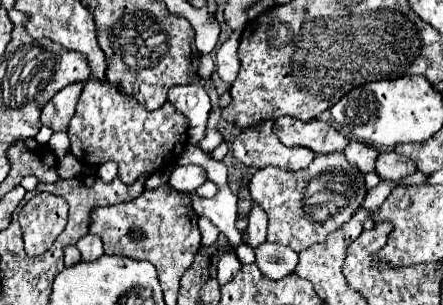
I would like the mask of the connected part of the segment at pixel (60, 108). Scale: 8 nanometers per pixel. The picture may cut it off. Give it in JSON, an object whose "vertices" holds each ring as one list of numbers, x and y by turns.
{"vertices":[[73,83,63,87,41,111,41,123,53,131,67,131,67,125,75,113,77,99,81,95,83,83]]}

